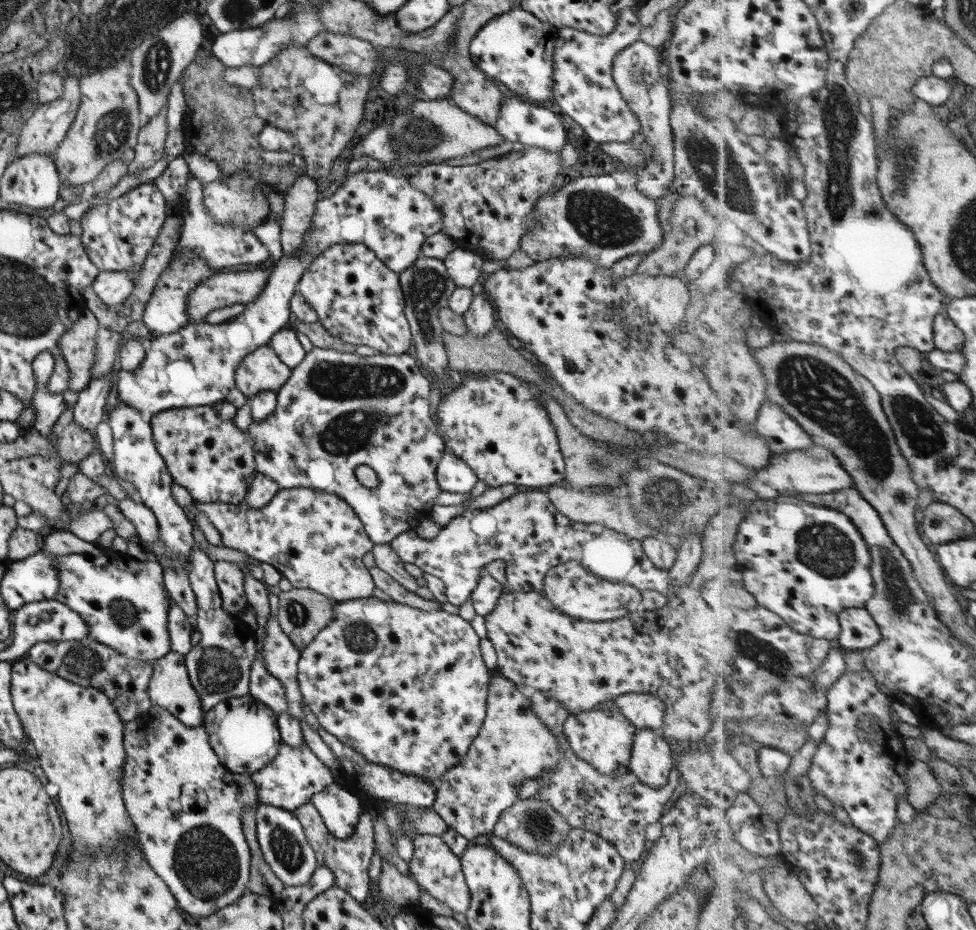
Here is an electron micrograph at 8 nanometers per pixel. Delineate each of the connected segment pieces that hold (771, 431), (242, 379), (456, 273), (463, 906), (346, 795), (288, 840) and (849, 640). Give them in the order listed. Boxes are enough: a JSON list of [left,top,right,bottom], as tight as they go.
[[756,400,816,454],[236,344,292,398],[443,250,484,289],[408,833,471,913],[310,782,366,839],[256,804,318,886],[839,607,884,650]]

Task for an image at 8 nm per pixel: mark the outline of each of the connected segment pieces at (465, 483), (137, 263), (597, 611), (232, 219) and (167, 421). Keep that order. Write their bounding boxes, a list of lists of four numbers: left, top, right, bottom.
[[435,448,479,494],[80,181,166,275],[544,561,642,622],[203,174,270,230],[147,404,257,505]]

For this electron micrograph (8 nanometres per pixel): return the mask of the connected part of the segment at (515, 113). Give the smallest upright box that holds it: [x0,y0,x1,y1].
[494,94,568,151]

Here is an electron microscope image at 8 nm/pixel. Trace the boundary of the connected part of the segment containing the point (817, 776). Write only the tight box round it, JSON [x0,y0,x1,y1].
[808,668,913,845]

